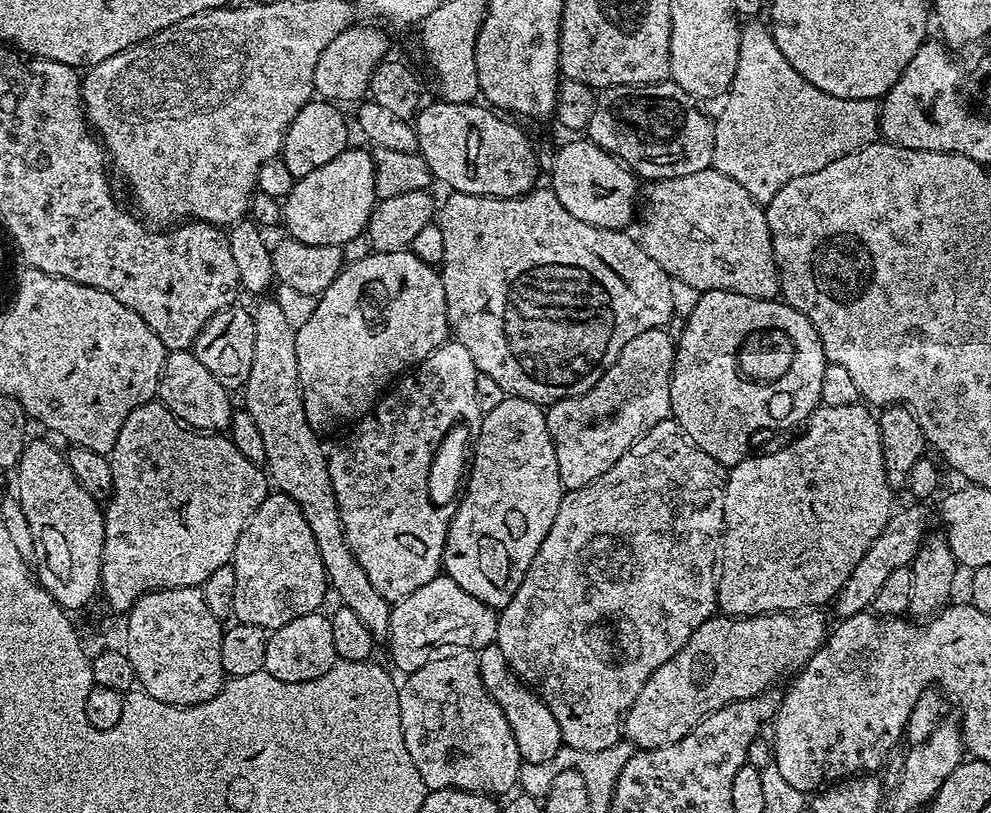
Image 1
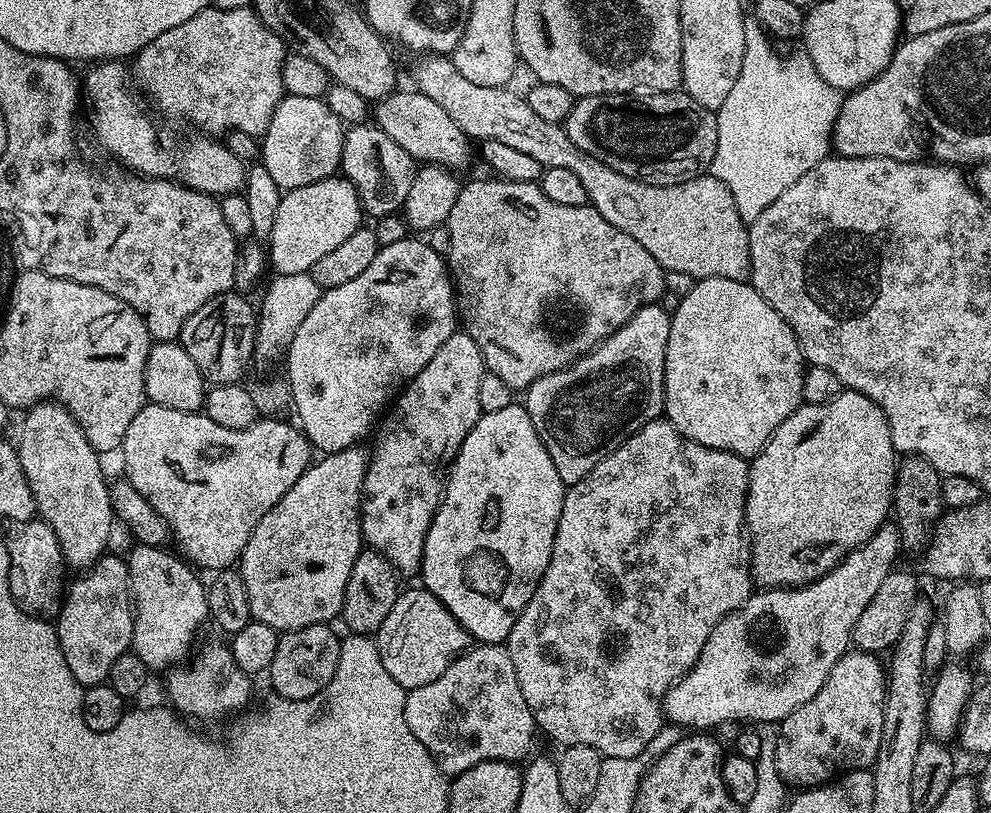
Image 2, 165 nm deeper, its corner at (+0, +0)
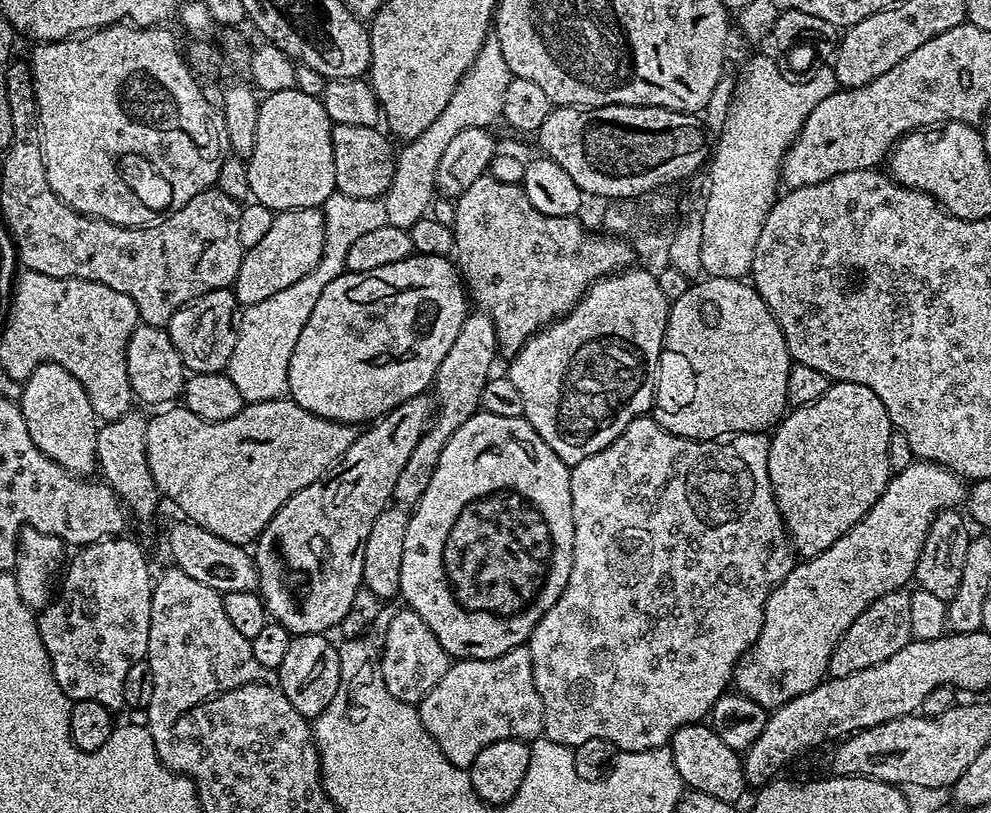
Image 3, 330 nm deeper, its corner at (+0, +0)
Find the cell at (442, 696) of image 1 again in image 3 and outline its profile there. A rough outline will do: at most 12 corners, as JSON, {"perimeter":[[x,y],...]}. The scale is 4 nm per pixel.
{"perimeter":[[527,647],[449,663],[422,726],[462,769],[544,736]]}

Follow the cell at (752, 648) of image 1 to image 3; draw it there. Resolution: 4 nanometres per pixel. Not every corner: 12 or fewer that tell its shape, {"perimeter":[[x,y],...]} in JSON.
{"perimeter":[[911,462],[834,546],[768,594],[734,688],[775,710],[904,588],[937,512],[966,500]]}

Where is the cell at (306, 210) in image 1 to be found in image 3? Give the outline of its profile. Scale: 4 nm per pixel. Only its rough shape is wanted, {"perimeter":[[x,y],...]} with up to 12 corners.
{"perimeter":[[277,211],[234,285],[257,304],[318,266],[324,213]]}

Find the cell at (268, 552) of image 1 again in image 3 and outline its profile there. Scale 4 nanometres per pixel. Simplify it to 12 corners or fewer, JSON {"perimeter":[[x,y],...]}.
{"perimeter":[[433,415],[363,429],[254,541],[258,595],[293,636],[346,618],[374,518]]}

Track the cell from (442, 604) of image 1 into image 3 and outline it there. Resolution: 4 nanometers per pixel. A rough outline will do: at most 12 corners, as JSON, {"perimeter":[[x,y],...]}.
{"perimeter":[[393,611],[380,654],[386,690],[416,706],[450,657],[418,613]]}

